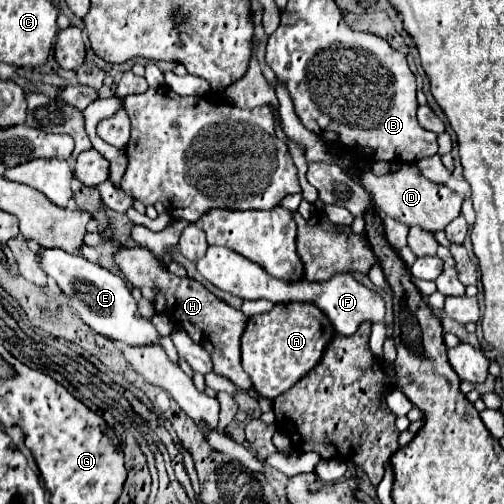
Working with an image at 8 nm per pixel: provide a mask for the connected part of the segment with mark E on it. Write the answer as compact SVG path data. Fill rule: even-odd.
M59 248L45 250L41 254L41 266L43 270L59 284L65 296L71 298L71 306L77 310L79 318L97 334L123 342L127 346L147 346L147 344L159 344L159 332L153 326L151 320L143 318L137 312L135 298L129 292L127 282L111 274L99 264L93 264L85 260L81 254L67 254Z

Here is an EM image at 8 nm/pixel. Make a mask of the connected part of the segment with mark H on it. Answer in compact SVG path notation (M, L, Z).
M121 248L115 254L115 262L123 270L125 278L135 288L139 288L141 294L145 298L149 298L151 302L153 302L153 294L157 290L163 292L165 298L167 298L165 314L171 316L177 326L185 328L187 334L197 344L203 344L203 346L211 344L211 358L213 358L213 366L215 366L217 374L227 376L241 390L249 390L251 388L251 380L241 368L241 348L239 348L239 344L241 344L243 328L247 324L247 318L245 318L245 314L241 310L235 310L229 304L221 302L201 282L197 282L193 278L179 278L179 276L171 274L165 266L161 266L157 262L157 258L149 250L143 250L143 248Z

